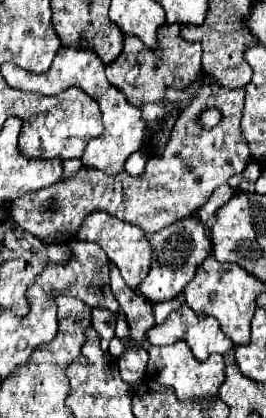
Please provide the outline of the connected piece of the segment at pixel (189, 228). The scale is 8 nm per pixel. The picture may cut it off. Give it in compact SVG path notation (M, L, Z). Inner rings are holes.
M198 216L184 218L182 222L174 222L174 226L154 232L148 242L154 248L152 266L150 266L150 274L138 286L138 292L144 298L148 298L150 302L164 302L164 300L176 298L184 290L184 286L194 278L194 270L210 254L210 238L206 236L204 226L198 220ZM158 252L160 252L160 256L158 256Z

